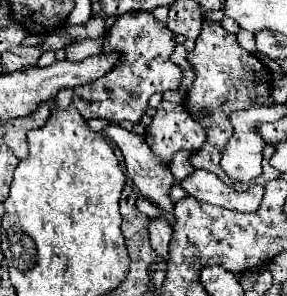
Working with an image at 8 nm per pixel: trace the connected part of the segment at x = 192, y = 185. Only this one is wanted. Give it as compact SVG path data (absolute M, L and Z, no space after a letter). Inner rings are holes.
M196 170L192 176L188 176L182 182L182 188L190 196L202 202L222 206L228 210L238 210L238 212L258 210L264 194L262 186L250 186L246 192L236 192L232 186L224 184L216 174L206 170Z

